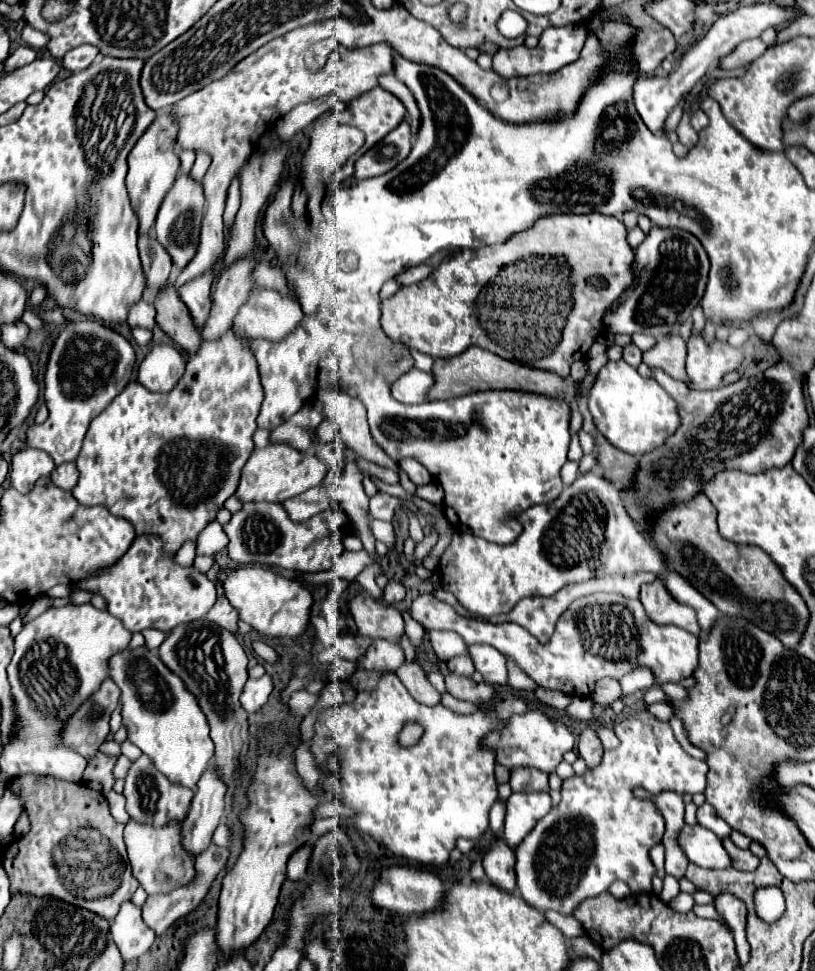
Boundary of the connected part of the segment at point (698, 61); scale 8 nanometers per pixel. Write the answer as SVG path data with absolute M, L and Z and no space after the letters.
M763 1L763 3L749 5L749 7L739 7L737 11L721 15L713 23L709 33L685 53L685 57L681 59L681 63L679 63L679 67L675 71L671 71L669 75L663 75L663 77L659 77L659 75L653 75L653 77L643 75L643 77L639 77L639 81L633 87L633 101L635 101L635 107L637 107L639 115L641 115L641 119L649 127L649 131L651 133L661 133L669 113L685 99L685 95L695 87L695 83L701 77L705 77L705 73L717 63L717 59L729 55L741 41L759 37L767 27L771 27L771 25L777 27L781 23L787 23L787 21L795 19L797 13L799 13L799 7L783 9L783 7L775 5L773 1Z

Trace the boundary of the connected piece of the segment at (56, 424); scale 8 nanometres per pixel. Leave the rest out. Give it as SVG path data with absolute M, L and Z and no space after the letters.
M89 317L67 323L55 339L45 373L45 403L49 419L43 425L29 427L29 447L47 451L55 465L75 461L89 423L125 389L131 381L133 365L135 351L125 337Z

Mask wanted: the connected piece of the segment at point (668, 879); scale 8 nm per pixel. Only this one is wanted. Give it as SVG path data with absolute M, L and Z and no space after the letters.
M666 874L663 879L663 889L660 893L660 898L664 902L669 902L671 899L674 899L679 892L680 887L678 880L673 876Z

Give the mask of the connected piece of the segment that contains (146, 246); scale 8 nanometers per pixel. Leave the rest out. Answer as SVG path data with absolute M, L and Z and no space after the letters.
M153 233L139 235L139 257L143 263L145 277L147 277L147 291L157 293L169 281L171 257L163 249L163 245L159 245Z

